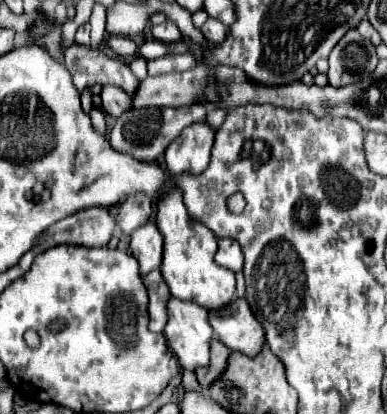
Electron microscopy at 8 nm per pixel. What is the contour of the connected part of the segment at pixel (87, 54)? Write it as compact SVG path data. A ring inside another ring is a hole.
M72 44L70 48L64 50L64 64L72 74L74 86L80 92L86 86L94 86L94 84L102 84L102 86L112 84L126 90L126 94L134 94L134 90L138 90L140 86L138 78L132 74L128 64L124 64L118 58L110 58L100 50L92 52L86 46Z

